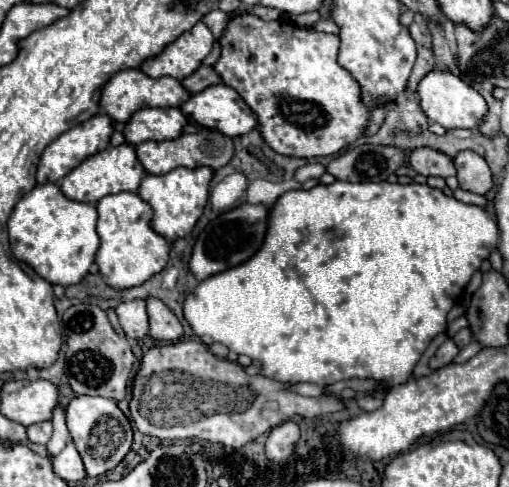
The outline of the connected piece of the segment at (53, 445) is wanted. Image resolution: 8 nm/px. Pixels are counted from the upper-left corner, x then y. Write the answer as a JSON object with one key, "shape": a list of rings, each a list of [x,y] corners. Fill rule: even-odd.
{"shape":[[[61,407],[55,409],[55,415],[53,415],[51,421],[53,421],[53,435],[47,443],[47,453],[49,453],[49,457],[55,457],[55,455],[59,455],[59,451],[69,441],[69,431],[67,431],[67,425],[65,425],[65,413],[63,413]]]}

